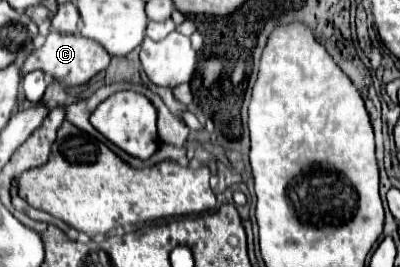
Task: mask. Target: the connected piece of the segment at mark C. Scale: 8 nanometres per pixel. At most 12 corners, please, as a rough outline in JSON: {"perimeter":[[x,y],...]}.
{"perimeter":[[52,30],[22,64],[62,86],[86,84],[110,54],[78,32]]}

